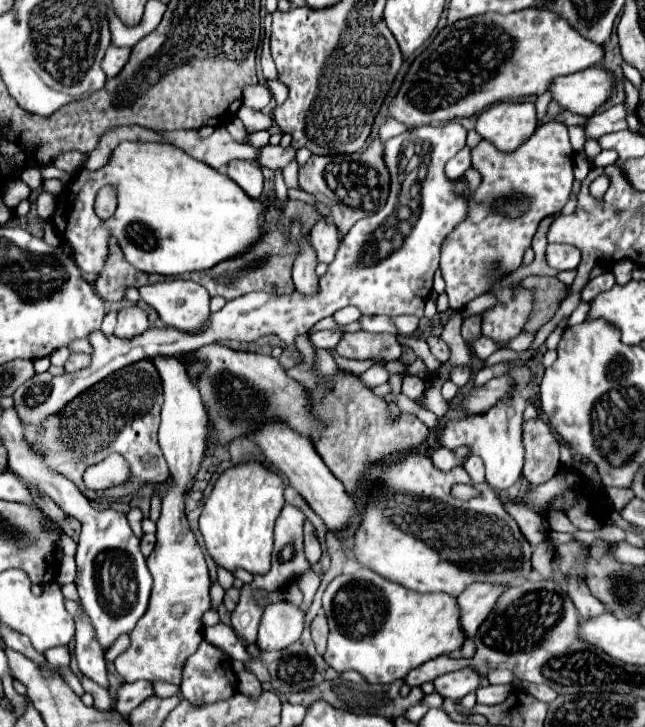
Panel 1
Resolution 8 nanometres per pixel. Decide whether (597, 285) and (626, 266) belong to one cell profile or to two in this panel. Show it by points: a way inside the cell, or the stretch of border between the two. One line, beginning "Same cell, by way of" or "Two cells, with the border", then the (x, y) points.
Two cells, with the border (609, 268), (611, 272), (614, 274), (617, 284)

